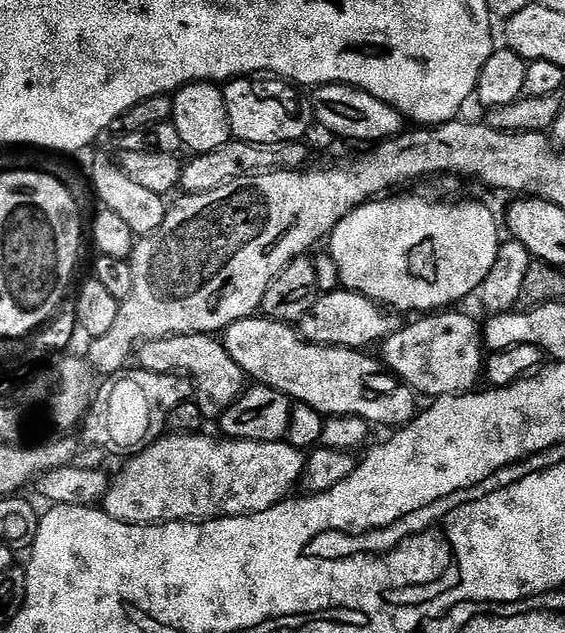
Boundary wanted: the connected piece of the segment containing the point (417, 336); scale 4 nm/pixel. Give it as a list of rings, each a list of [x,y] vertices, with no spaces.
[[[454,312],[419,317],[419,322],[403,325],[397,331],[395,342],[385,343],[385,365],[411,390],[419,395],[431,394],[434,400],[473,391],[484,374],[483,327],[466,314],[450,313]]]

